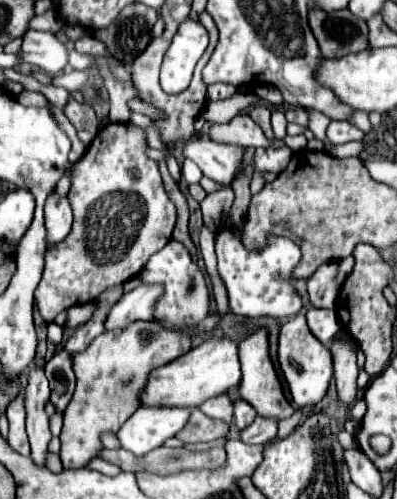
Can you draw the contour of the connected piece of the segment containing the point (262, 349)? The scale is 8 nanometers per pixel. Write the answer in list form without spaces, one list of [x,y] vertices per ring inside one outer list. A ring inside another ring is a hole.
[[[263,329],[255,331],[251,337],[243,339],[239,343],[239,361],[241,361],[241,385],[239,385],[239,395],[241,399],[247,399],[247,403],[257,411],[259,417],[267,417],[267,419],[287,419],[293,415],[293,407],[287,403],[281,383],[277,379],[277,373],[273,369],[273,363],[269,359],[269,351],[267,351],[267,333]]]

